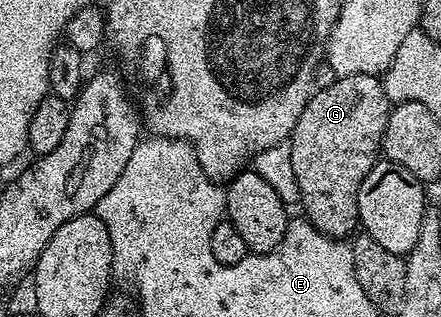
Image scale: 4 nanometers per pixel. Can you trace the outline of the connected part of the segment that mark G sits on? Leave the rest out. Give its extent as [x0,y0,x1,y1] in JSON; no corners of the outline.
[289,74,393,239]

